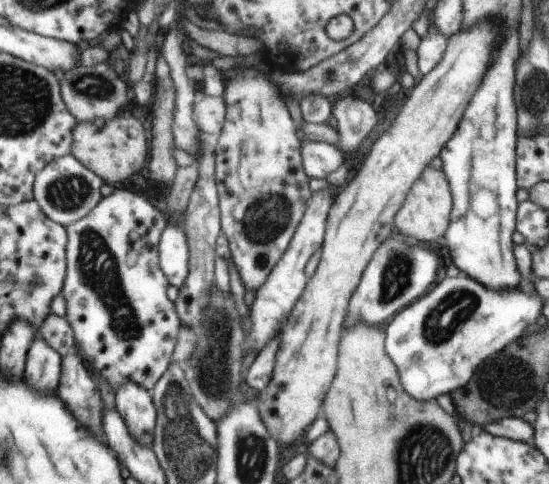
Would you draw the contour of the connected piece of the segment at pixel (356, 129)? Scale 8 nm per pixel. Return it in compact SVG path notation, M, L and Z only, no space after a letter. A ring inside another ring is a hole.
M354 94L336 98L335 101L332 115L336 118L336 128L340 134L340 142L337 147L350 160L350 156L358 150L358 146L364 142L370 135L370 130L376 126L378 116L368 102L359 99Z

